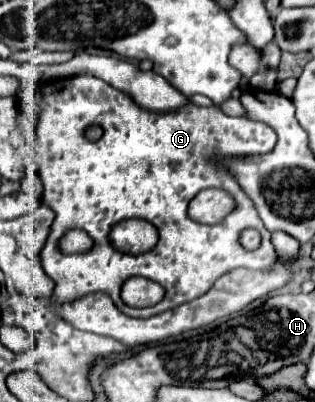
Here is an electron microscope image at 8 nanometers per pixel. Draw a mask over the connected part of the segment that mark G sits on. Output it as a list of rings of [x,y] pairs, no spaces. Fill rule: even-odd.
[[[89,75],[53,79],[53,81],[45,83],[39,89],[39,107],[37,107],[35,115],[37,115],[37,127],[35,127],[33,141],[30,142],[26,136],[31,132],[31,128],[27,128],[27,111],[23,109],[23,101],[21,101],[17,125],[23,131],[24,141],[23,145],[19,147],[19,155],[23,159],[25,175],[33,171],[33,173],[39,173],[39,177],[41,177],[41,199],[37,199],[37,201],[40,202],[43,199],[43,203],[55,211],[51,233],[41,251],[41,267],[43,267],[43,257],[45,257],[45,273],[55,281],[55,291],[53,291],[55,303],[75,301],[77,297],[83,297],[85,293],[101,291],[101,293],[111,295],[117,309],[123,311],[125,315],[145,319],[145,317],[153,317],[157,313],[163,313],[181,303],[201,297],[203,293],[207,293],[213,287],[213,283],[221,275],[225,275],[233,269],[239,269],[239,267],[255,269],[255,271],[271,271],[273,269],[273,265],[277,261],[277,253],[269,241],[271,233],[263,227],[263,221],[259,219],[253,203],[249,201],[249,197],[245,197],[245,193],[233,181],[233,177],[225,169],[215,169],[213,161],[209,161],[215,157],[269,153],[277,143],[277,135],[269,125],[251,121],[247,117],[229,117],[229,115],[221,113],[215,105],[211,105],[211,107],[185,105],[185,107],[173,109],[171,113],[169,111],[155,113],[155,111],[139,107],[127,93],[111,87],[109,83],[105,83],[97,77],[89,77]],[[89,125],[103,127],[103,137],[99,141],[87,141],[83,137],[83,131]],[[209,187],[227,191],[235,201],[233,213],[229,213],[223,221],[219,221],[215,225],[197,223],[187,215],[187,205],[193,199],[193,195],[203,189],[209,189]],[[131,217],[145,219],[157,227],[159,241],[151,251],[141,253],[141,255],[127,255],[127,253],[117,251],[109,243],[107,235],[111,231],[111,225],[121,219],[131,219]],[[75,227],[87,231],[91,235],[91,239],[95,241],[95,247],[93,247],[93,251],[87,251],[83,255],[63,255],[57,249],[57,241],[67,229],[75,229]],[[245,229],[257,229],[261,233],[259,249],[247,251],[239,243],[239,235]],[[131,275],[147,277],[147,279],[163,285],[167,291],[163,301],[159,301],[153,307],[145,307],[145,309],[127,307],[121,301],[119,291],[121,291],[121,283]]]

